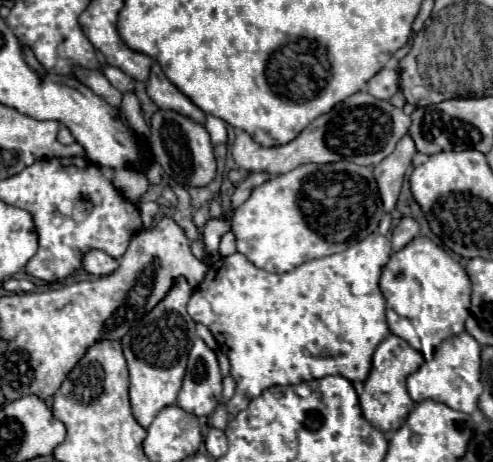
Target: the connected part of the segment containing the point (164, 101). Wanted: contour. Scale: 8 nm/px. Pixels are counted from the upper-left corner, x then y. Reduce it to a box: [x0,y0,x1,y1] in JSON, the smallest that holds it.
[146,64,206,124]

